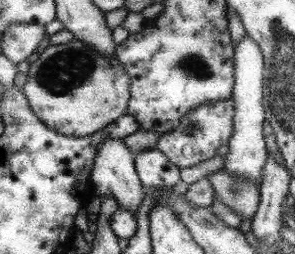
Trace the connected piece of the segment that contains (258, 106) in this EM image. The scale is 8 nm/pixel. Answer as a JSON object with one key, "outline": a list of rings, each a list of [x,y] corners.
{"outline":[[[247,35],[238,46],[234,46],[234,64],[237,64],[237,83],[234,85],[236,114],[233,118],[234,134],[228,143],[229,151],[225,155],[223,168],[234,180],[234,190],[238,190],[242,182],[252,182],[256,188],[262,186],[262,167],[269,153],[263,133],[263,124],[266,121],[263,107],[264,63],[260,47]]]}

